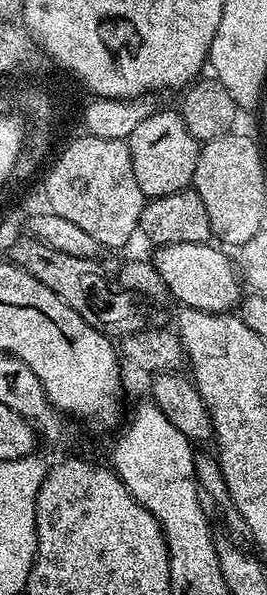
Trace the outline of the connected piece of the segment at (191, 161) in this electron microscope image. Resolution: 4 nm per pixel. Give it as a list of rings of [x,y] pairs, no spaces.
[[[155,110],[151,116],[138,123],[129,137],[133,174],[137,174],[137,186],[141,186],[144,197],[168,196],[184,191],[194,181],[200,141],[189,134],[178,111]]]

